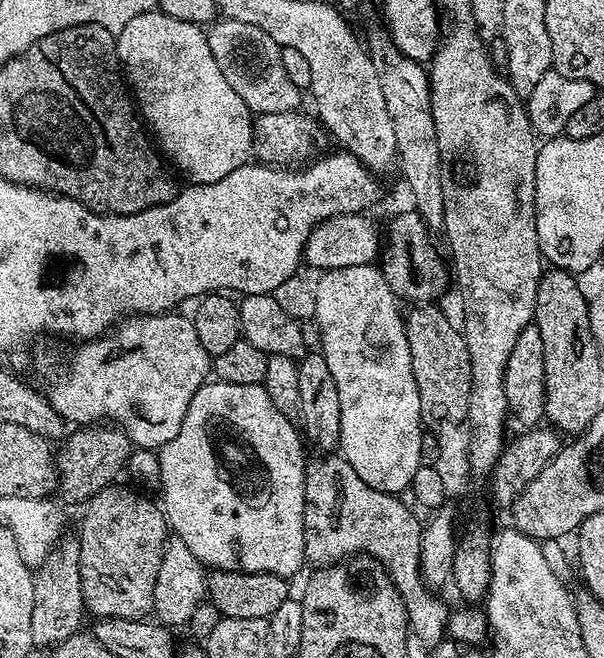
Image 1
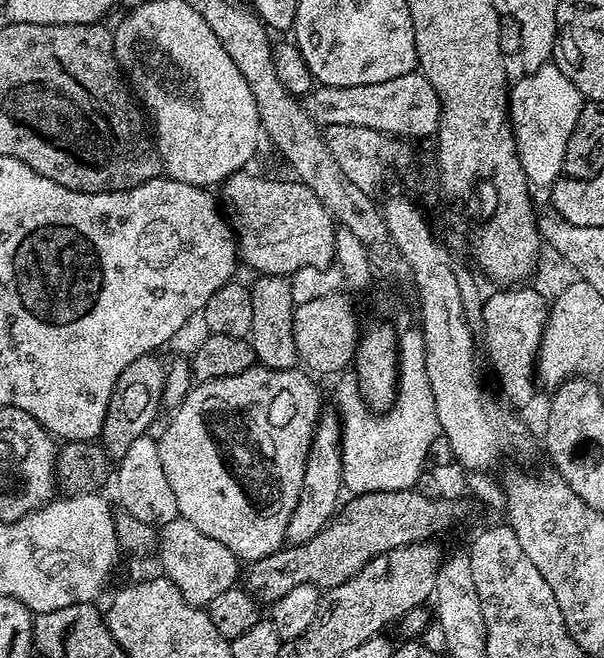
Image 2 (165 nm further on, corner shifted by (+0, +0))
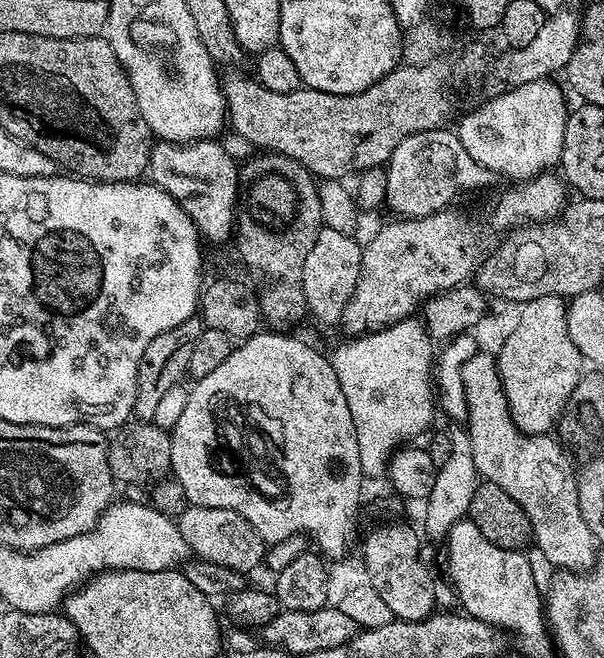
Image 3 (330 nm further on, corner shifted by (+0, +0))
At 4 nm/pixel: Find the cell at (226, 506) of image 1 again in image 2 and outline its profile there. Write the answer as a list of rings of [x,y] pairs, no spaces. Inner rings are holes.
[[[255,366],[234,377],[197,383],[173,411],[176,413],[173,414],[172,421],[165,426],[164,433],[158,436],[158,454],[161,455],[166,479],[174,490],[179,515],[183,519],[194,522],[194,526],[198,526],[202,534],[207,534],[208,537],[215,538],[217,542],[222,542],[222,546],[230,549],[241,561],[251,562],[266,558],[278,551],[285,543],[286,522],[290,522],[290,514],[294,514],[294,506],[298,506],[298,493],[302,490],[302,474],[306,470],[306,458],[310,450],[314,426],[322,411],[320,392],[311,379],[315,380],[307,371],[299,367],[290,370],[270,370]]]

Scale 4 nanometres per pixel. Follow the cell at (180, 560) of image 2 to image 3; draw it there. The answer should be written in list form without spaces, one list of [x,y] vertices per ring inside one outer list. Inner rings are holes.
[[[193,504],[180,512],[178,523],[182,538],[186,538],[188,549],[195,559],[226,566],[243,574],[251,574],[256,567],[264,564],[264,539],[252,529],[246,518],[242,518],[242,514],[234,510],[218,510],[214,506]]]

